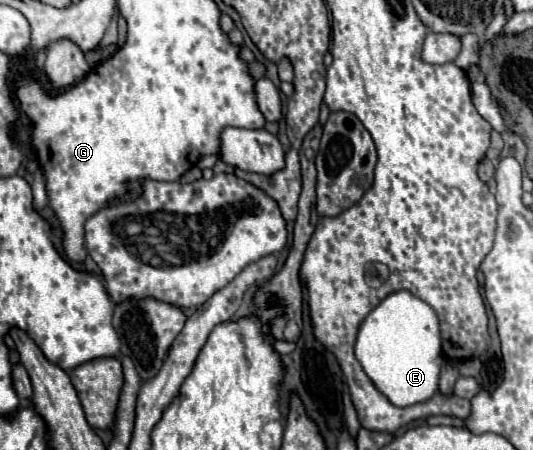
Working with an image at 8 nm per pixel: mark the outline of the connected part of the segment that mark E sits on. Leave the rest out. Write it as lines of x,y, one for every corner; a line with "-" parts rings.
404,290
382,300
362,322
356,340
356,358
374,386
390,398
394,406
412,406
438,392
442,366
442,344
438,318
432,306

